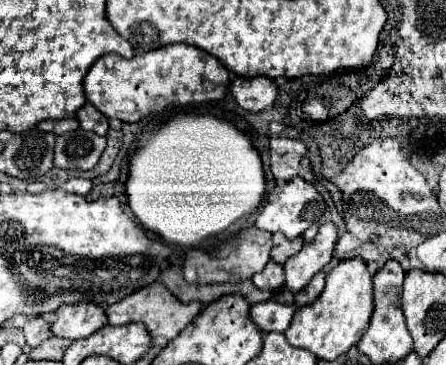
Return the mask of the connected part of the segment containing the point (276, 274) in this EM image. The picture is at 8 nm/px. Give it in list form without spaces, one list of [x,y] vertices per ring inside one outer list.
[[[270,260],[268,266],[266,266],[258,276],[254,276],[252,280],[254,280],[254,284],[256,284],[258,288],[276,290],[276,288],[280,288],[280,286],[284,284],[284,270],[282,270],[280,264],[276,264],[276,262]]]

